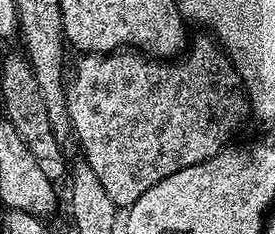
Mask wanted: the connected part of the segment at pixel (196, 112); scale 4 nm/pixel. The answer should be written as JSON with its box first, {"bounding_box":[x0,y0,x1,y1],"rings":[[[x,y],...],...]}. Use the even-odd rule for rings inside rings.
{"bounding_box":[64,35,251,207],"rings":[[[202,35],[189,42],[188,48],[177,59],[151,59],[138,51],[115,51],[105,55],[82,55],[77,59],[78,66],[74,69],[74,74],[69,74],[64,85],[64,92],[67,97],[68,118],[71,120],[71,127],[74,128],[74,136],[80,146],[81,156],[96,171],[96,179],[108,191],[108,199],[119,207],[129,207],[148,191],[148,187],[156,187],[160,179],[168,179],[168,175],[176,175],[176,171],[184,171],[184,167],[192,167],[201,161],[207,161],[217,155],[221,149],[227,148],[235,140],[234,132],[245,123],[246,117],[251,116],[250,98],[246,95],[246,87],[242,84],[242,76],[236,71],[236,67],[231,65],[225,49],[218,44],[217,40],[210,35]]]}

